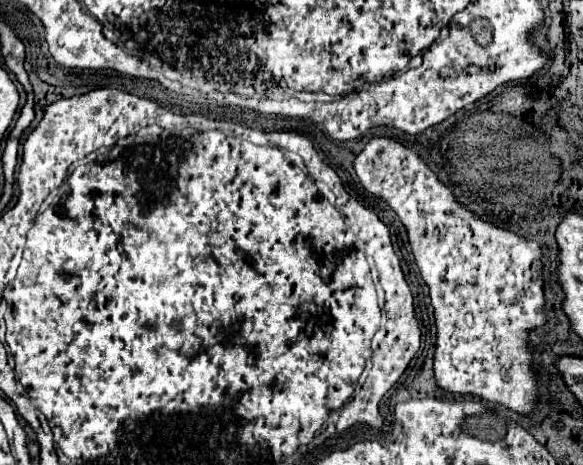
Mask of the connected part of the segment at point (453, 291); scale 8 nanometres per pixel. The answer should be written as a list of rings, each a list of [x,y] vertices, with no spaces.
[[[371,139],[355,159],[355,173],[369,193],[385,199],[387,205],[399,215],[401,223],[407,229],[419,273],[431,291],[431,303],[435,307],[437,325],[437,345],[433,363],[437,385],[451,393],[467,393],[477,395],[485,401],[501,403],[523,415],[533,411],[537,399],[537,383],[531,371],[531,359],[529,355],[525,355],[525,351],[529,351],[529,329],[545,323],[541,277],[543,265],[539,261],[539,245],[511,231],[493,227],[481,221],[471,211],[467,211],[461,203],[455,201],[449,189],[437,179],[437,175],[423,163],[423,159],[415,151],[399,145],[393,139]]]

